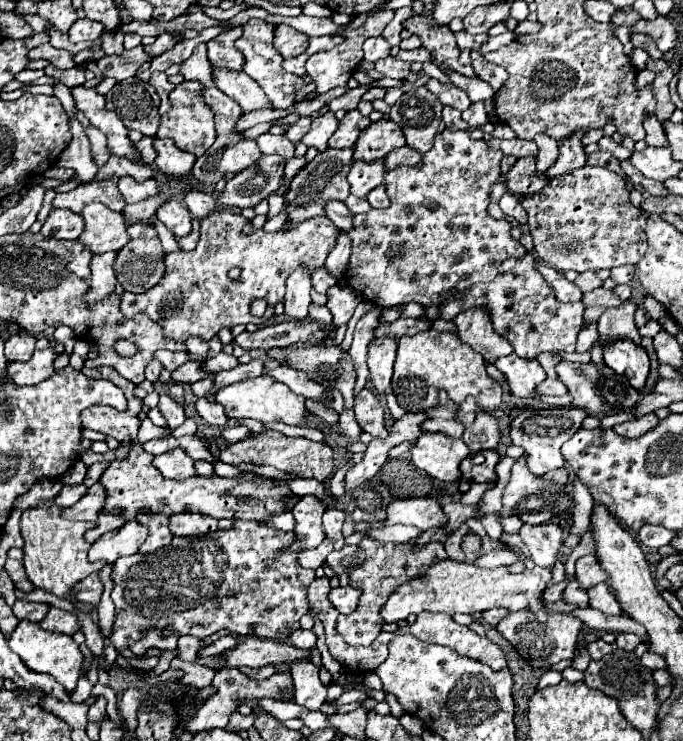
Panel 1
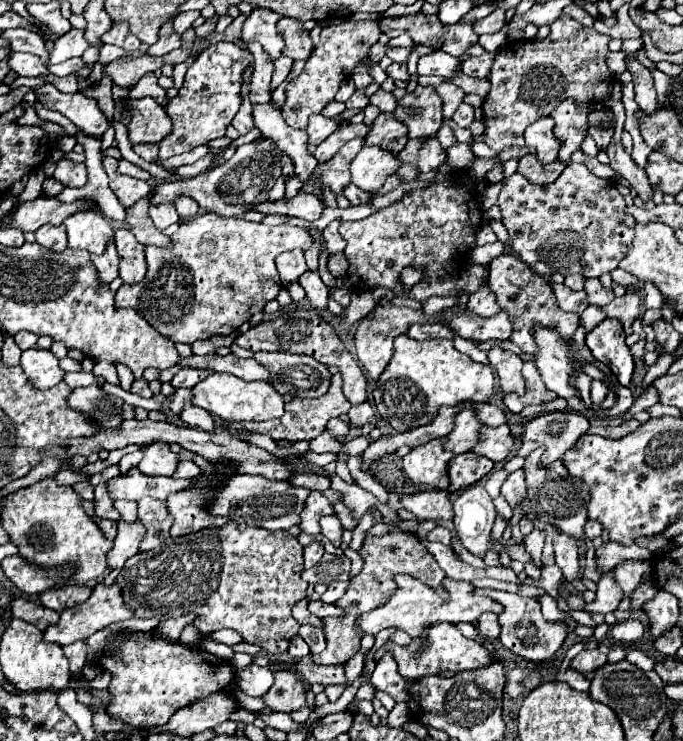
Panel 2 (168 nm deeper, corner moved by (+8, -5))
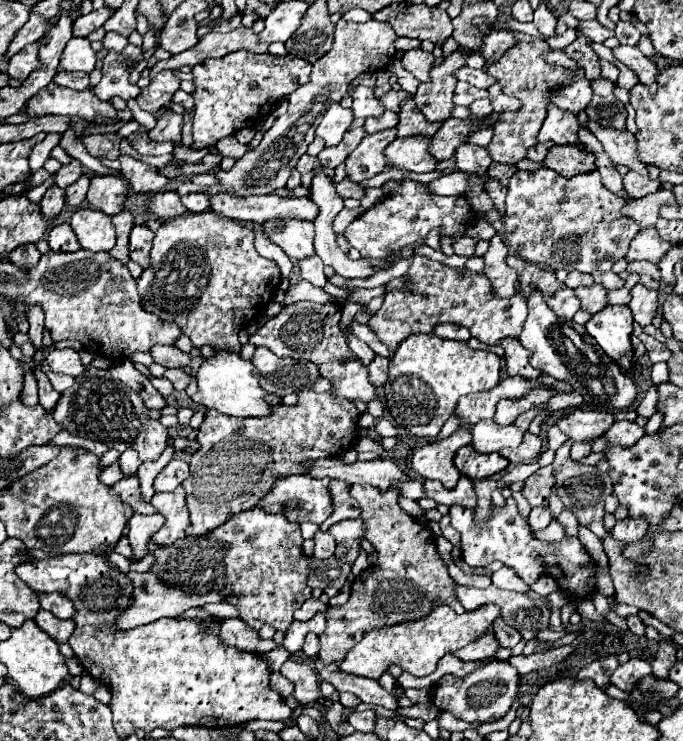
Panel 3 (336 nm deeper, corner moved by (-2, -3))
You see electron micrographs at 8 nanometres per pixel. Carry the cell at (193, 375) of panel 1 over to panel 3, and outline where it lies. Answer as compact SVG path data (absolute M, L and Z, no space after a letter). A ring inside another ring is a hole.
M150 377L150 381L152 381L152 385L156 387L156 391L158 391L162 397L168 397L168 395L174 391L172 383L170 383L166 377Z

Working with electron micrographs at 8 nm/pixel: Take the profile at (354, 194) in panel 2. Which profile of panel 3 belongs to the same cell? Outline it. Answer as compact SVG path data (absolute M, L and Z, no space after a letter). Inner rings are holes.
M342 179L340 183L334 183L334 187L336 187L336 193L338 193L342 199L346 199L346 197L362 199L362 193L364 193L364 189L362 189L358 183L350 181L350 179Z

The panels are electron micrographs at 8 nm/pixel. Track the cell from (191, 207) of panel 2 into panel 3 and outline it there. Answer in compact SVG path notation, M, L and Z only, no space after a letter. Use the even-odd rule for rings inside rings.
M190 193L190 195L182 197L182 205L190 213L202 213L202 211L208 209L208 195L204 195L204 193Z

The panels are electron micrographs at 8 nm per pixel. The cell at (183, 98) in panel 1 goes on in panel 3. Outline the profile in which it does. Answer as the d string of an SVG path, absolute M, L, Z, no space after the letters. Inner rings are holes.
M236 51L222 59L208 59L192 69L196 93L196 113L192 123L192 149L216 145L218 139L234 135L240 129L258 127L278 99L290 95L300 85L308 83L312 65L300 57L284 55L276 57L270 53L244 53Z

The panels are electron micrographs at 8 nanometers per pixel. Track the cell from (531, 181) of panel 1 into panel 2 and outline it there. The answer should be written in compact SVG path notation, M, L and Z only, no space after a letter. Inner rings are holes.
M524 155L520 159L518 173L522 173L534 185L548 185L554 179L558 179L558 175L562 173L564 167L566 165L564 163L558 163L558 161L548 163L548 165L542 165L542 163L538 163L536 155Z

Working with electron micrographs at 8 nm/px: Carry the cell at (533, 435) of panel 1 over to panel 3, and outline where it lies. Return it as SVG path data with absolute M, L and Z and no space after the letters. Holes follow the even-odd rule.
M574 409L568 417L558 419L558 427L574 441L572 459L580 461L590 455L592 443L602 437L614 423L614 413L592 411L592 409Z

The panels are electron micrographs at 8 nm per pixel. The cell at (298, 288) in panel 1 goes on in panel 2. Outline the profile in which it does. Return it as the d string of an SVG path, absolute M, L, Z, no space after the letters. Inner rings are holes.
M294 249L294 251L286 251L286 253L278 255L276 267L278 267L278 273L280 273L282 287L286 289L290 283L296 283L298 277L308 269L306 261L304 261L304 251Z

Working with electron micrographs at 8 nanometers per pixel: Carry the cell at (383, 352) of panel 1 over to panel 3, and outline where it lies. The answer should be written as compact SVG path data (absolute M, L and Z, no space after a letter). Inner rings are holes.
M414 255L406 271L402 289L392 289L384 297L382 309L370 319L370 329L378 339L394 351L404 339L416 333L432 333L440 323L456 323L470 329L472 337L486 345L496 345L504 337L518 337L526 317L526 299L520 293L512 297L496 297L492 283L484 273L468 269L452 269L444 263Z

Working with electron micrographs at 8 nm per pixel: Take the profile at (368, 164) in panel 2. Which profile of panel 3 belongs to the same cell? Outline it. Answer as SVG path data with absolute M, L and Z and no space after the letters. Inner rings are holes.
M412 135L412 137L398 137L386 149L386 163L396 169L406 169L414 173L428 173L436 169L436 159L430 155L428 145L430 137Z

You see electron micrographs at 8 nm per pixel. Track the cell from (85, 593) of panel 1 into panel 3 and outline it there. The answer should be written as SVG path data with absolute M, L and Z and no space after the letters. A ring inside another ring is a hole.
M40 593L38 599L40 599L40 609L46 609L60 619L72 619L74 605L70 603L68 597L60 593Z

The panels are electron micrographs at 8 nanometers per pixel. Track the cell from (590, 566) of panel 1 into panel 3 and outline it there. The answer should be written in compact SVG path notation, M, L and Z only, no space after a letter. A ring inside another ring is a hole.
M626 517L622 521L616 521L614 529L612 529L612 535L620 541L628 541L628 543L634 543L634 541L640 541L648 531L648 521L644 517Z

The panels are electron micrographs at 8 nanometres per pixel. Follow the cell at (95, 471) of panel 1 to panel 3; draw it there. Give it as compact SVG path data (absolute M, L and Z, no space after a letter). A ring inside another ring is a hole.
M128 451L128 453L122 453L120 455L120 467L122 467L122 471L126 473L126 475L132 475L132 473L136 473L138 471L138 467L142 465L142 461L136 457L136 453L132 453L132 451Z

